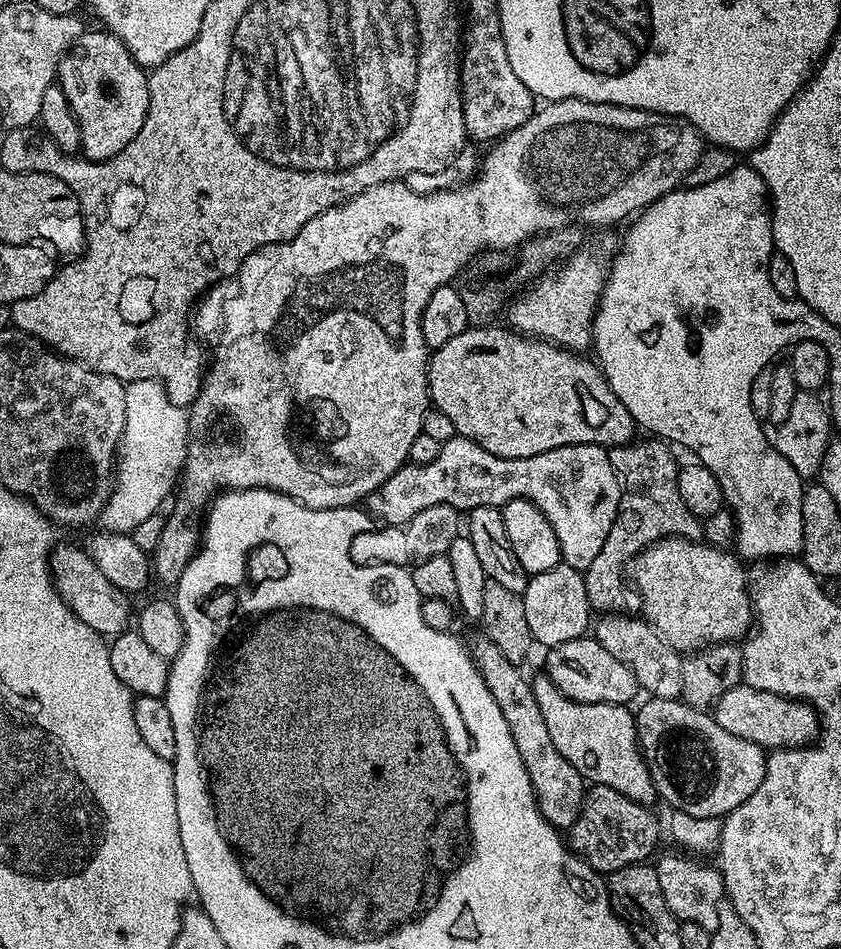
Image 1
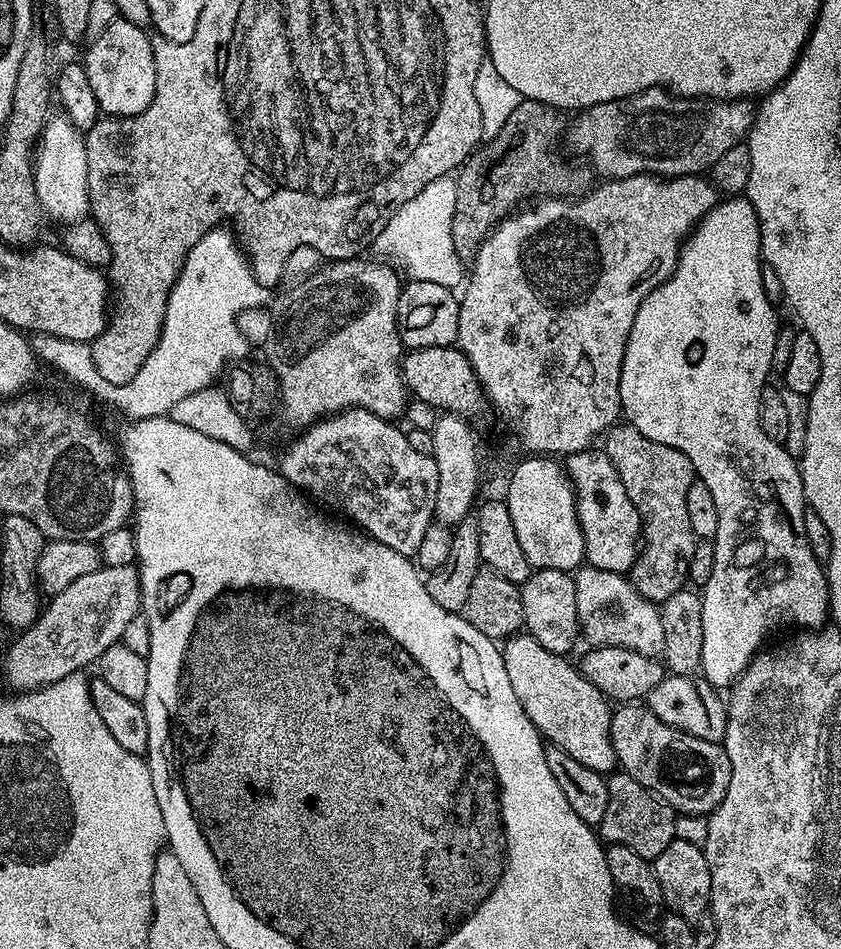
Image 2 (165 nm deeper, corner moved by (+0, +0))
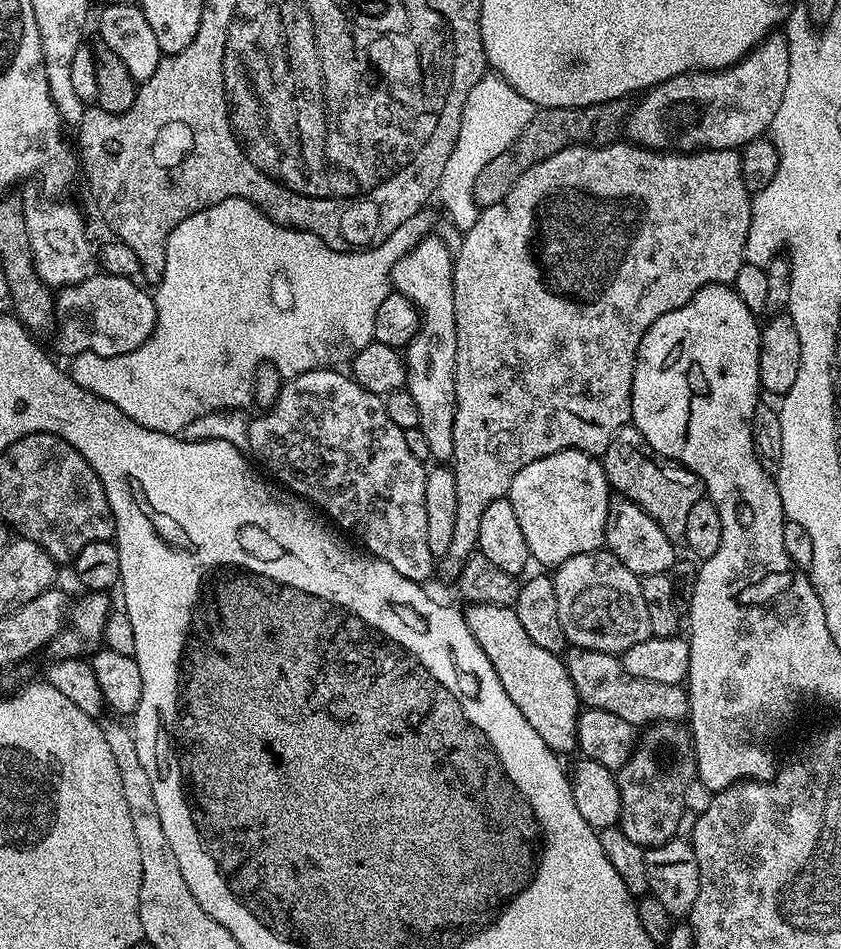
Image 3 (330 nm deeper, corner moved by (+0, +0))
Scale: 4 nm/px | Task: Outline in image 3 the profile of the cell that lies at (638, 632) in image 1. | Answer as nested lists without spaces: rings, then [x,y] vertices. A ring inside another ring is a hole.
[[[613,552],[574,554],[574,558],[555,565],[551,578],[558,597],[558,622],[562,622],[569,645],[623,654],[630,646],[652,635],[650,614],[642,599],[641,577],[626,570]]]

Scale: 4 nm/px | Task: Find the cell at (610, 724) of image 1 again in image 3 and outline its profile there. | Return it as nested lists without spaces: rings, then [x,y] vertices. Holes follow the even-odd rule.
[[[468,604],[464,620],[470,626],[478,646],[482,646],[486,658],[490,658],[502,682],[502,690],[510,694],[510,702],[522,710],[522,718],[534,726],[538,738],[542,738],[542,742],[546,742],[552,752],[575,753],[582,705],[574,690],[574,682],[570,682],[567,663],[557,653],[542,650],[542,646],[534,646],[534,642],[530,642],[530,634],[526,634],[522,622],[518,622],[515,607]]]

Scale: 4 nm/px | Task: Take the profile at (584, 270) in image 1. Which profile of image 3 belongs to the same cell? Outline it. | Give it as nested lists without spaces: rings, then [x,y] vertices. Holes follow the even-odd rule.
[[[613,142],[599,146],[575,144],[569,148],[558,150],[558,154],[550,154],[550,158],[530,166],[530,170],[526,170],[526,174],[522,174],[512,183],[510,194],[506,194],[506,198],[502,202],[494,202],[494,206],[481,211],[478,222],[474,222],[474,226],[470,226],[470,230],[463,233],[461,240],[464,241],[461,242],[460,249],[455,249],[452,262],[452,281],[454,282],[454,318],[456,319],[458,350],[456,351],[456,369],[454,370],[454,394],[456,395],[454,450],[452,451],[450,464],[454,474],[454,486],[458,493],[458,507],[456,507],[454,517],[454,538],[450,542],[450,550],[446,550],[446,554],[439,557],[438,560],[438,576],[441,576],[444,580],[459,581],[462,566],[466,566],[468,559],[477,551],[478,525],[482,522],[482,514],[486,511],[486,506],[490,506],[490,502],[498,502],[507,497],[510,486],[514,482],[518,470],[522,470],[522,466],[530,466],[530,462],[538,462],[538,458],[546,458],[550,454],[561,452],[567,448],[577,448],[579,452],[589,454],[603,454],[607,450],[616,431],[629,423],[632,414],[632,379],[634,378],[634,366],[636,365],[636,352],[640,348],[646,330],[650,330],[650,326],[654,326],[654,322],[658,318],[662,318],[662,314],[666,314],[678,306],[686,306],[686,302],[690,302],[690,298],[694,298],[694,294],[698,294],[698,290],[702,290],[707,284],[731,285],[736,279],[738,270],[742,270],[742,266],[746,262],[744,251],[746,250],[746,234],[750,234],[753,193],[749,192],[746,183],[743,181],[741,153],[737,149],[705,148],[698,152],[670,152],[667,150],[656,152],[653,148],[643,148],[641,144],[620,143]]]

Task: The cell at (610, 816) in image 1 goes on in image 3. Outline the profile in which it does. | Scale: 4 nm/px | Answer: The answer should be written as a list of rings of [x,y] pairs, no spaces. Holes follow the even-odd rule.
[[[674,720],[649,723],[637,739],[632,757],[618,769],[618,779],[622,798],[618,826],[622,834],[646,850],[673,839],[686,809],[684,795],[696,780],[696,751],[692,745],[691,731]]]

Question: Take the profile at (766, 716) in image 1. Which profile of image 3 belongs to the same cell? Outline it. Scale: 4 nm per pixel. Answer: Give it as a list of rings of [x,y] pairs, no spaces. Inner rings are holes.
[[[573,647],[567,653],[566,663],[570,682],[574,682],[574,690],[584,708],[607,710],[637,726],[657,720],[684,722],[688,719],[688,693],[681,685],[646,682],[646,678],[634,678],[634,674],[624,668],[624,661],[619,655]]]

